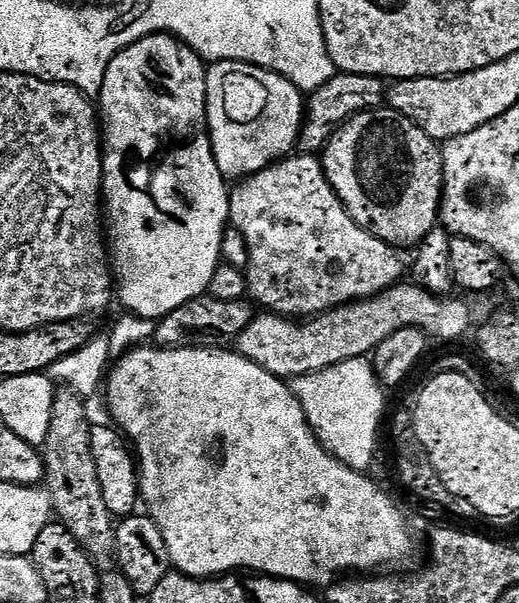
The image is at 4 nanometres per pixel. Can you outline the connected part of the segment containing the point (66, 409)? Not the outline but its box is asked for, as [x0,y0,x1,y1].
[44,388,116,560]

